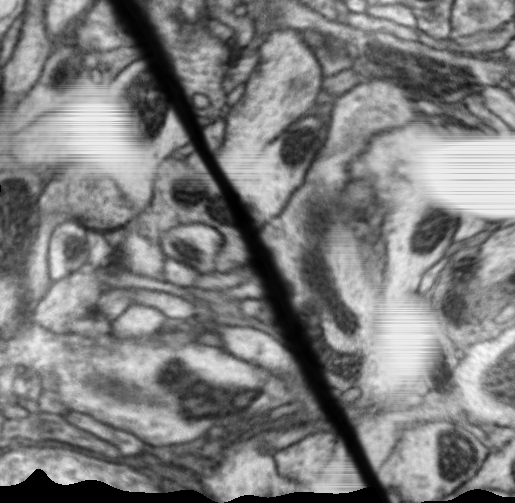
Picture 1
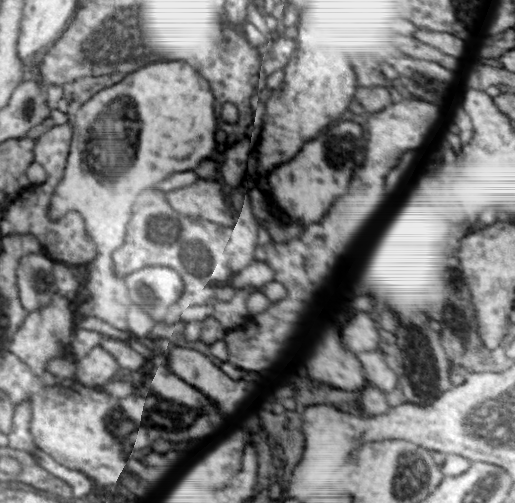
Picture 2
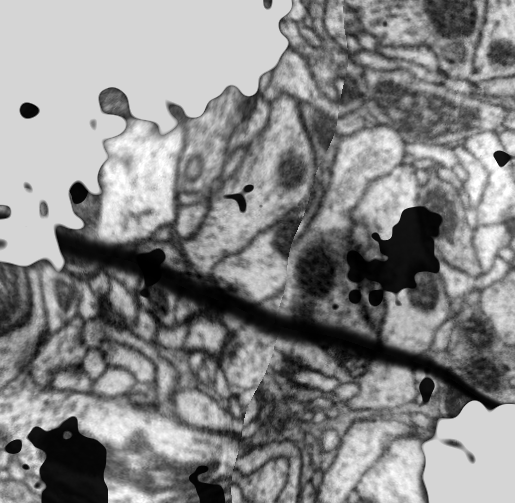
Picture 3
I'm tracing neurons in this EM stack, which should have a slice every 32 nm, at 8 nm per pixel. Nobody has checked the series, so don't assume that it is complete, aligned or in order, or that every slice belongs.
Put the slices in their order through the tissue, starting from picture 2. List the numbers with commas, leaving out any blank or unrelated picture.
2, 1, 3

